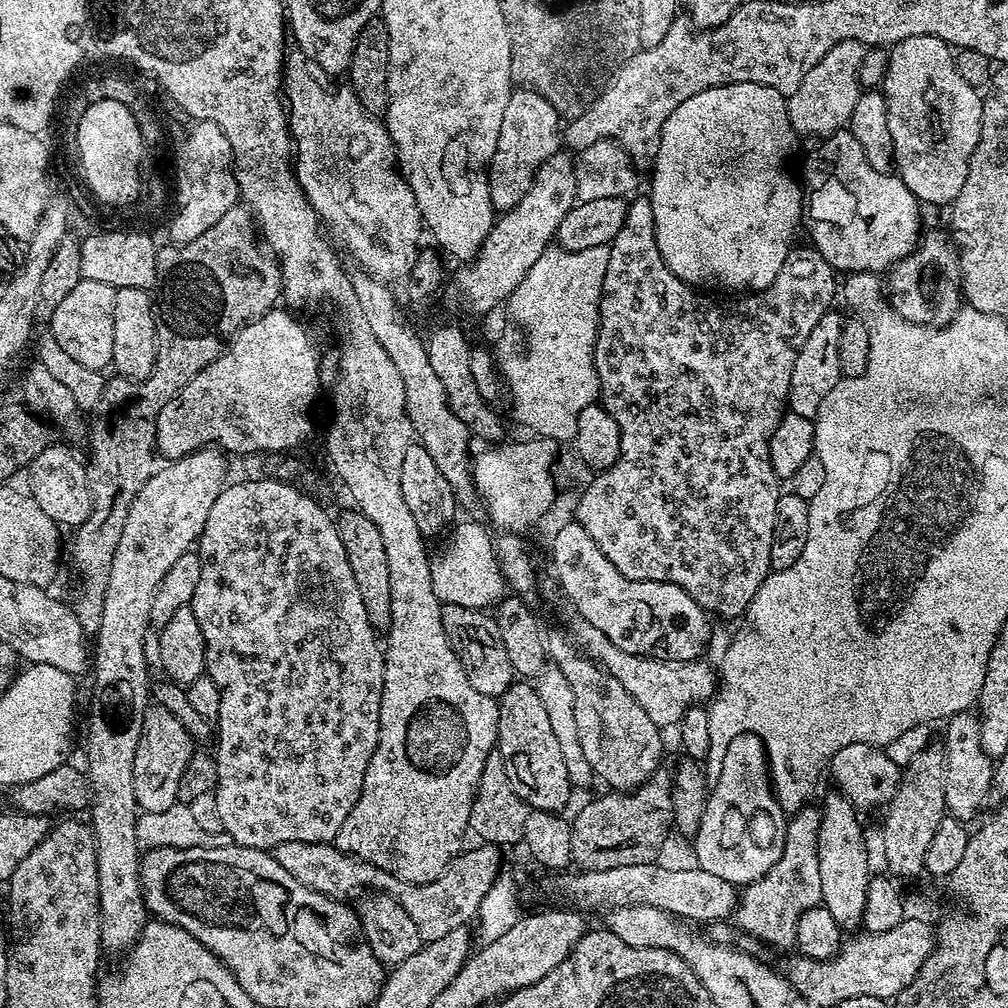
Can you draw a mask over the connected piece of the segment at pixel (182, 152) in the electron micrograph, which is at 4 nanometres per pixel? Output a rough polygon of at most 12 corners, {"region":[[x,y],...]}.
{"region":[[197,120],[176,152],[171,243],[237,207],[230,138]]}

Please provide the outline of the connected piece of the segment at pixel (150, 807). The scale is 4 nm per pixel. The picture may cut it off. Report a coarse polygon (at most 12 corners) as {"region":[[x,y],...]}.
{"region":[[158,703],[134,754],[140,812],[178,803],[192,735]]}

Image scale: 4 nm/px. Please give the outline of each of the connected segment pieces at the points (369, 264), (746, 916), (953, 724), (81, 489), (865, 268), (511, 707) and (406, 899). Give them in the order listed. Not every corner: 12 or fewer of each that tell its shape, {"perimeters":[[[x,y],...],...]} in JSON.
{"perimeters":[[[307,56],[282,73],[294,171],[376,280],[422,247],[383,119]],[[820,813],[787,821],[778,862],[739,893],[734,924],[791,949],[817,907]],[[979,718],[947,721],[947,815],[972,822],[988,804],[993,757]],[[54,442],[26,469],[32,500],[75,530],[90,518],[85,461]],[[831,132],[804,160],[803,231],[833,270],[887,273],[921,201]],[[531,683],[498,703],[498,755],[529,809],[574,795]],[[282,842],[278,866],[322,896],[394,897],[427,942],[465,927],[501,849],[461,851],[434,882],[399,880],[327,844]]]}

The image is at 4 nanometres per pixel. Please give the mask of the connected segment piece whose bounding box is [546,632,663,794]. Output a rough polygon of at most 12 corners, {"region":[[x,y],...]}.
{"region":[[552,633],[593,775],[629,793],[656,772],[662,730],[618,680]]}

